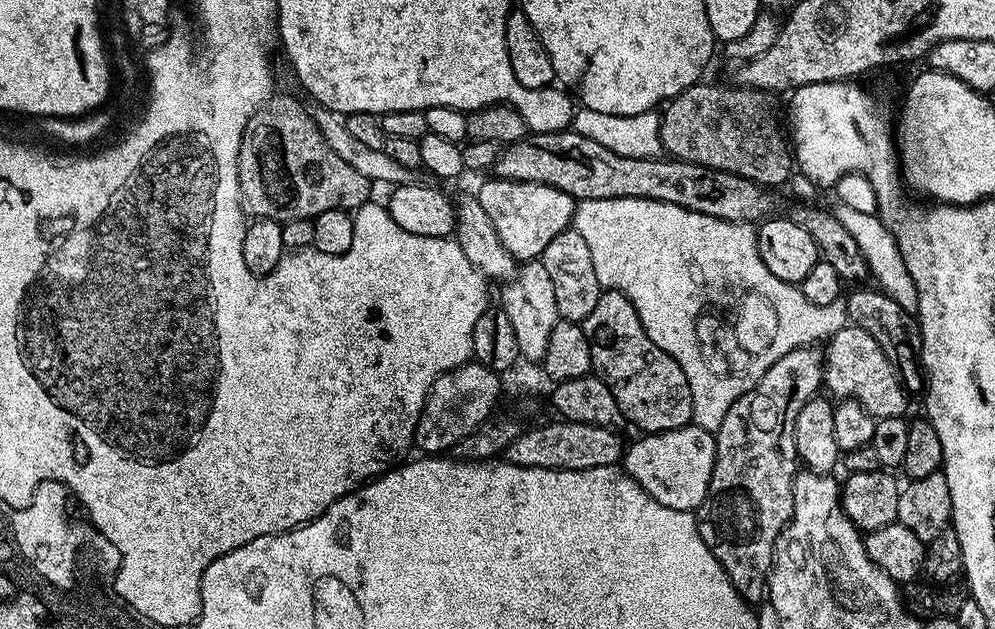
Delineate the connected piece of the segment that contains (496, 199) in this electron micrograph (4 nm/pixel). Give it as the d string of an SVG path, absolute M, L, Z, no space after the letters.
M489 179L478 189L478 195L482 210L490 214L490 222L494 222L494 230L498 230L502 246L506 246L506 250L510 250L510 254L518 262L543 257L550 241L558 238L558 234L562 234L572 224L577 201L570 194L549 184Z

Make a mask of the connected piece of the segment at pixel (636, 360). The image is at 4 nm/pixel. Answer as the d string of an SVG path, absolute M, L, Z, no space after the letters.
M615 290L601 291L598 303L594 310L582 322L586 342L590 342L590 358L592 359L592 372L610 386L610 394L614 394L614 402L618 402L618 410L625 421L644 434L665 432L666 430L678 430L687 424L693 423L692 395L690 386L686 382L686 374L670 354L666 354L646 334L630 298L626 298L621 292Z

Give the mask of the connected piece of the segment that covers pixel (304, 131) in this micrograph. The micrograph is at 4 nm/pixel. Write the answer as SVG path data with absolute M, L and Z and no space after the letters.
M273 94L252 115L246 130L242 134L240 153L238 154L238 182L240 183L240 202L249 217L261 220L311 220L326 210L346 208L355 210L369 203L368 196L374 191L372 181L367 180L354 166L338 158L334 150L326 144L316 125L316 117L304 109L300 100L292 96Z

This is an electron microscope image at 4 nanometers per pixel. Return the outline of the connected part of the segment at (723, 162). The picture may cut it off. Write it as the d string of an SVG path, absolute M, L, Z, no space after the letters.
M692 84L667 101L660 117L661 149L671 159L685 160L714 170L726 170L730 174L753 180L755 184L777 186L786 183L788 175L794 172L794 153L782 119L782 104L780 108L776 101L779 100L777 93L729 84Z

